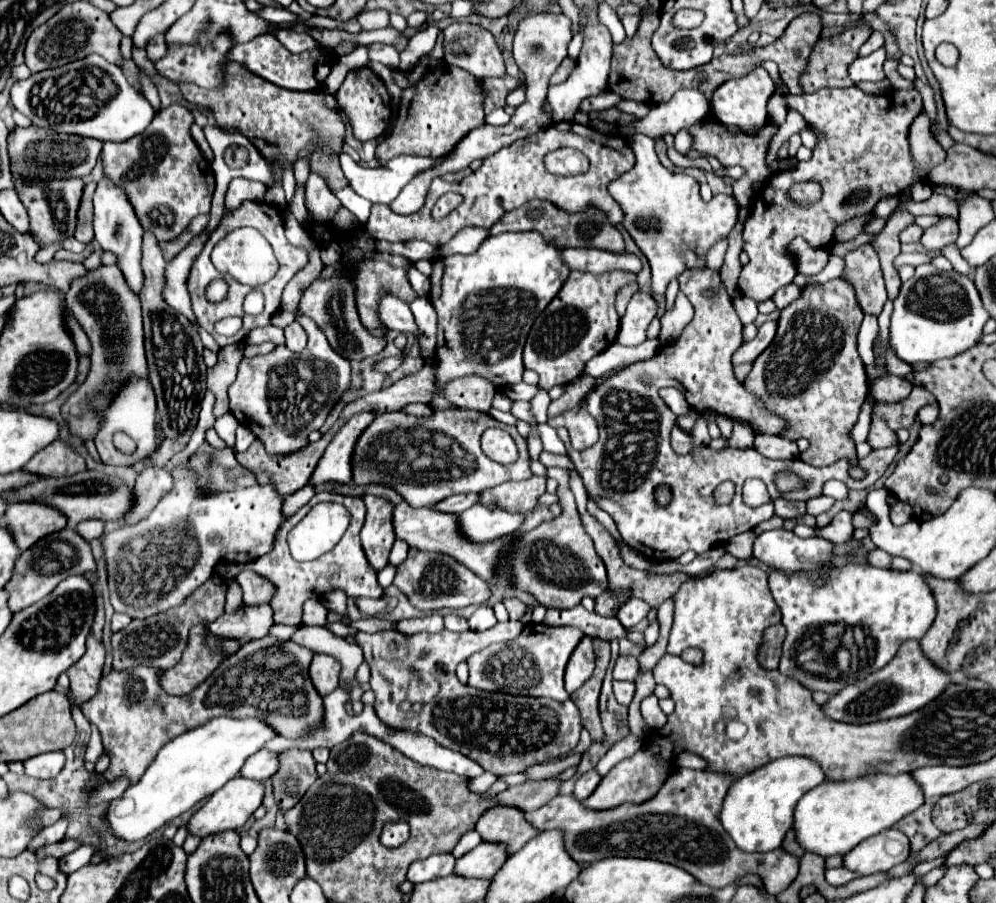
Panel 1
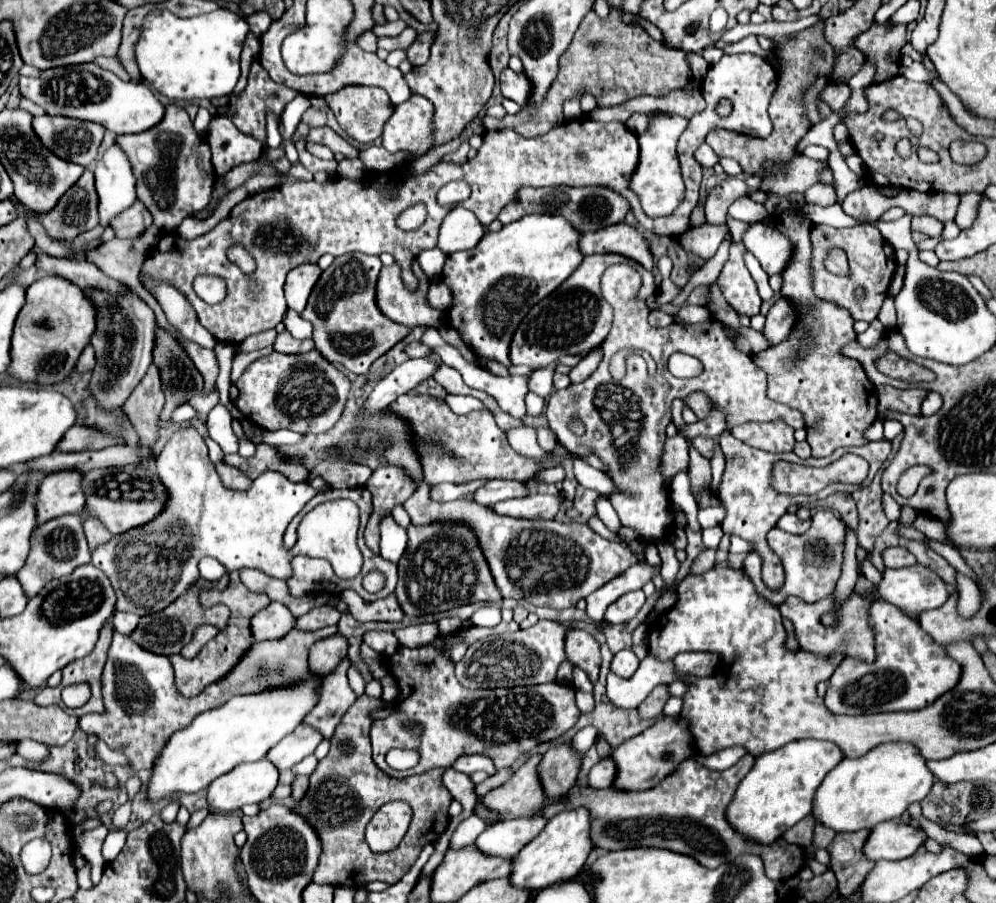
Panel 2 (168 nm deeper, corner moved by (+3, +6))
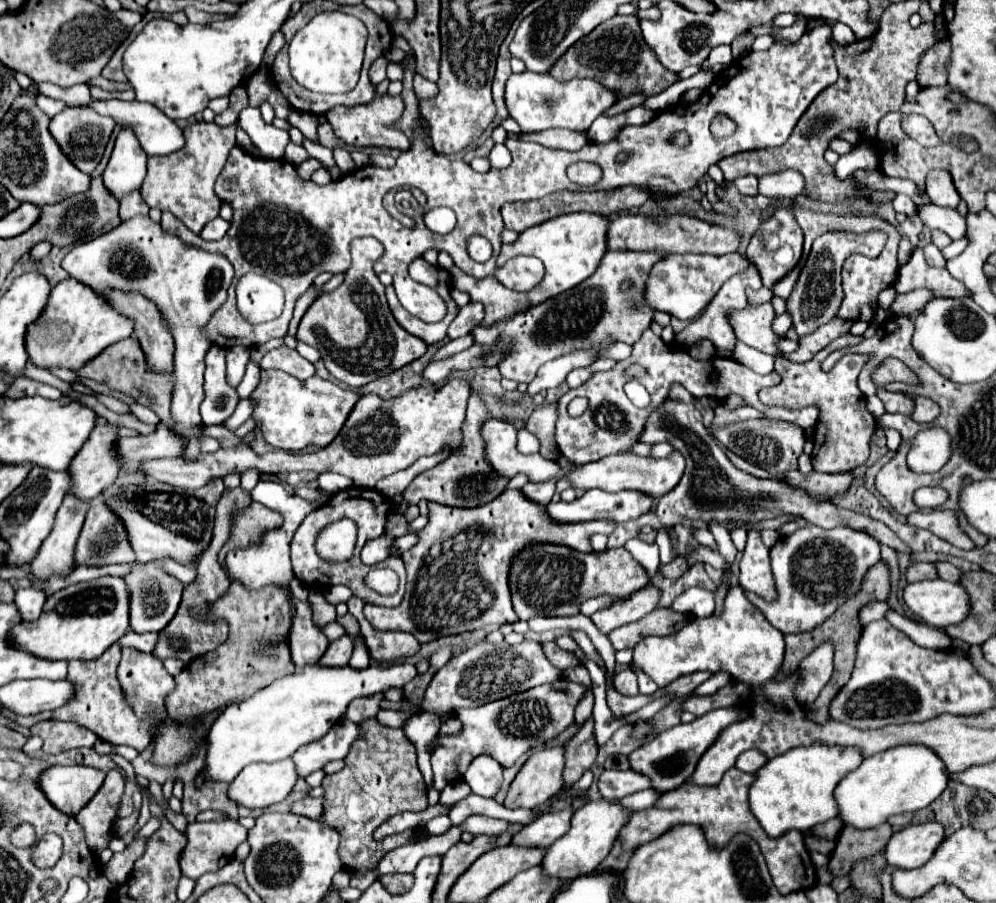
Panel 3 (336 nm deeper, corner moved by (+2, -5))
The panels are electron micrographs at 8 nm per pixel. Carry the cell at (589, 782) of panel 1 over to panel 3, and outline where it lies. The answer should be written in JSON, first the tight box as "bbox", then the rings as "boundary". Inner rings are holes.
{"bbox":[598,770,650,800],"boundary":[[[602,770],[598,778],[598,790],[606,800],[618,800],[646,788],[650,788],[648,778],[644,778],[644,774],[636,774],[634,770]]]}

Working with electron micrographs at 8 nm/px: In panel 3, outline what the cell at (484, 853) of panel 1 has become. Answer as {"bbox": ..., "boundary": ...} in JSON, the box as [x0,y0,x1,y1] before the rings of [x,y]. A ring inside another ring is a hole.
{"bbox":[510,808,572,848],"boundary":[[[572,808],[554,814],[544,814],[532,824],[526,824],[522,830],[518,830],[512,836],[510,844],[524,848],[548,848],[552,846],[552,842],[556,842],[560,836],[568,832],[570,816],[572,816]]]}

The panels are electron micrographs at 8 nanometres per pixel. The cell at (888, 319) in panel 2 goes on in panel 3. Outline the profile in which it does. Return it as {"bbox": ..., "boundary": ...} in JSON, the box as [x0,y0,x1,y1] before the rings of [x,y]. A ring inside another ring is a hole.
{"bbox":[878,288,896,318],"boundary":[[[888,288],[888,290],[882,290],[880,292],[880,298],[878,298],[878,302],[880,302],[880,308],[886,312],[886,316],[888,318],[892,318],[894,316],[894,312],[892,312],[892,302],[894,302],[894,298],[896,298],[896,290],[894,288]]]}

